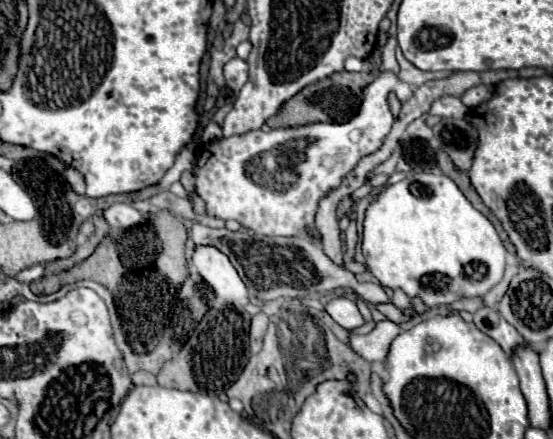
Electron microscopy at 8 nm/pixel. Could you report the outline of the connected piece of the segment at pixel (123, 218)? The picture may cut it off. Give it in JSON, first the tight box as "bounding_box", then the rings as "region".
{"bounding_box":[104,204,144,236],"region":[[[112,204],[110,208],[104,210],[104,218],[110,224],[110,234],[112,236],[120,236],[126,230],[144,222],[144,216],[130,204]]]}

